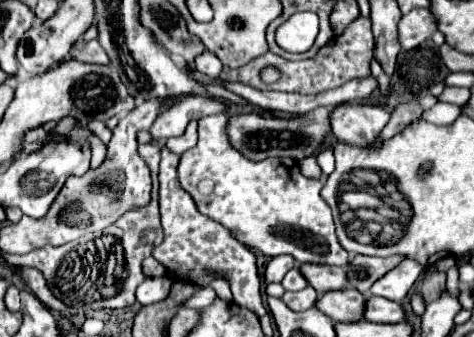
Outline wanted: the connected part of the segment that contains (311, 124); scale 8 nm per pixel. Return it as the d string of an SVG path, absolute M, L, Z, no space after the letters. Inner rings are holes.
M319 107L317 111L311 111L309 115L295 119L263 119L255 113L243 113L243 115L231 115L227 121L229 143L251 161L263 161L269 157L291 157L301 161L303 157L313 155L319 149L323 137L329 131L331 127L327 107Z

